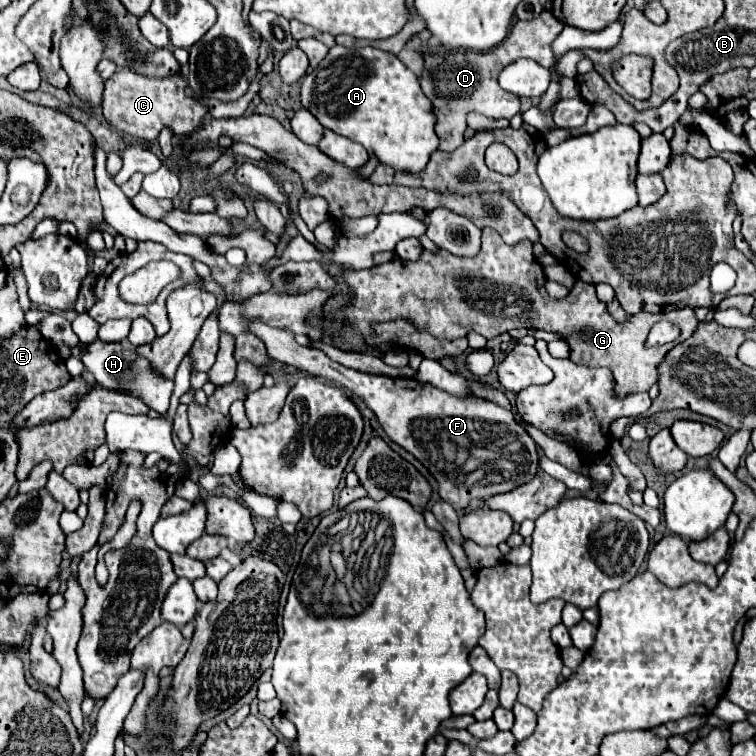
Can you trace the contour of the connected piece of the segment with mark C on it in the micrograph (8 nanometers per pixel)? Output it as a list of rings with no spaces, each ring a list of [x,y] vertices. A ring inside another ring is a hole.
[[[117,68],[117,72],[105,80],[103,116],[115,130],[147,142],[153,142],[163,126],[173,128],[177,136],[187,136],[203,122],[207,108],[201,102],[193,100],[185,90],[187,82],[183,76],[145,78],[135,74],[133,70]]]

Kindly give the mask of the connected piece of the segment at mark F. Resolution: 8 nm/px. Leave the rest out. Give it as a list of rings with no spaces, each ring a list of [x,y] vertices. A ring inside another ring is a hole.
[[[255,320],[249,330],[265,342],[269,356],[305,370],[311,376],[335,382],[363,398],[363,402],[375,412],[387,436],[429,468],[439,482],[441,498],[457,512],[461,512],[471,500],[485,500],[531,482],[539,470],[535,440],[513,420],[505,408],[489,400],[459,400],[413,378],[389,378],[345,368],[317,348],[299,346],[291,330],[271,328],[259,320]],[[465,462],[479,464],[475,468],[467,466],[465,470]]]

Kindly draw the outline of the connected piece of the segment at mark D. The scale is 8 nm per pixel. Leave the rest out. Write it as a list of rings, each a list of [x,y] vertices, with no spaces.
[[[541,12],[537,18],[529,22],[517,20],[511,28],[511,34],[489,52],[443,52],[425,56],[425,70],[421,74],[421,88],[433,100],[437,114],[437,136],[439,150],[455,150],[465,140],[467,130],[467,114],[479,112],[487,118],[513,118],[519,112],[519,98],[499,86],[499,74],[505,66],[519,58],[533,58],[537,64],[545,64],[551,68],[555,64],[551,42],[563,30],[563,22],[559,22],[551,12]]]

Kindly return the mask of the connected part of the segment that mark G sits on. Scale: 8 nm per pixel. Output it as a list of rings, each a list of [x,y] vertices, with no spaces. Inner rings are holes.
[[[483,228],[481,240],[481,252],[473,258],[461,258],[445,250],[439,250],[437,254],[425,250],[419,262],[391,260],[371,270],[343,272],[347,286],[355,292],[351,302],[339,308],[331,320],[325,316],[313,318],[313,326],[321,328],[323,338],[329,338],[339,346],[343,346],[341,328],[345,324],[355,326],[365,342],[369,336],[373,336],[373,324],[385,320],[391,322],[397,318],[409,320],[417,330],[425,330],[437,336],[437,340],[457,340],[469,332],[495,338],[513,328],[529,326],[537,330],[559,332],[571,346],[571,360],[575,364],[587,368],[609,368],[613,372],[613,392],[621,398],[633,392],[649,392],[649,388],[657,382],[657,366],[663,356],[669,352],[669,348],[689,338],[699,324],[691,308],[667,310],[663,314],[641,312],[629,322],[619,324],[607,314],[607,308],[595,296],[595,288],[581,280],[577,280],[567,298],[555,300],[545,292],[543,286],[539,286],[543,268],[533,258],[533,242],[523,240],[515,246],[509,246],[493,228]],[[659,320],[675,322],[681,330],[681,336],[675,342],[659,348],[643,348],[651,326]]]

